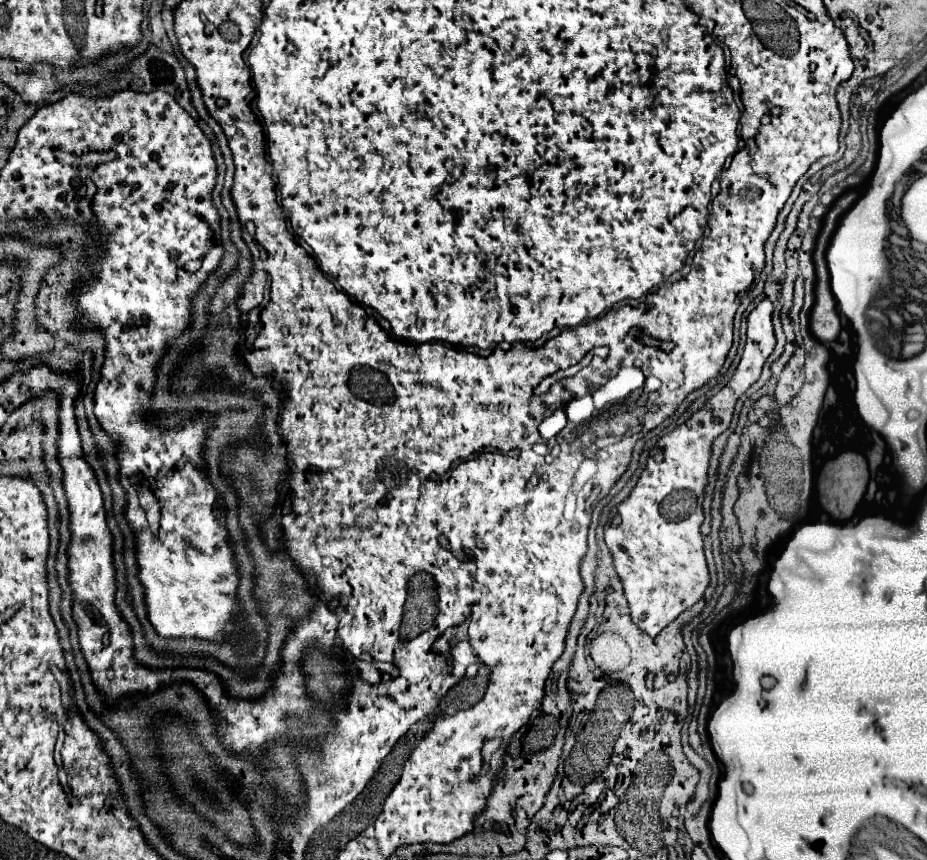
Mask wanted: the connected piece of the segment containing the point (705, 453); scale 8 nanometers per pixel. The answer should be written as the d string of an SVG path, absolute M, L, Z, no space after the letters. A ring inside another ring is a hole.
M762 300L748 314L748 340L734 376L684 424L658 440L656 450L662 450L662 460L648 460L632 494L616 506L622 524L604 530L614 570L630 604L632 622L652 638L658 636L680 612L696 604L708 586L710 576L702 550L700 524L712 440L730 426L736 400L760 378L760 370L776 344L772 310L772 302ZM662 502L668 518L660 514Z

